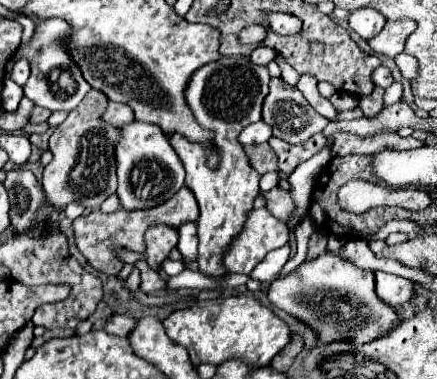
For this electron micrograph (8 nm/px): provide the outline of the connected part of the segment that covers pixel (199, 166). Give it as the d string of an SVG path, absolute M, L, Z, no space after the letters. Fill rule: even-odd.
M222 56L216 62L208 62L198 68L184 90L184 100L192 110L194 118L204 130L214 132L212 148L206 148L202 142L190 142L182 134L170 134L170 144L180 156L184 170L186 170L186 186L194 192L200 204L200 218L198 218L198 264L200 272L210 276L224 274L218 268L218 252L226 248L230 236L242 228L242 220L246 220L246 212L250 212L254 198L258 196L258 180L260 174L254 172L250 162L246 160L244 148L238 142L242 128L252 122L262 120L262 102L268 94L268 68L252 64L250 58L238 56ZM214 150L218 154L218 166L208 168L208 154Z

